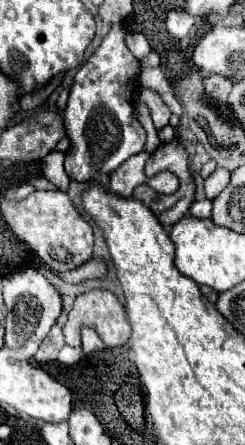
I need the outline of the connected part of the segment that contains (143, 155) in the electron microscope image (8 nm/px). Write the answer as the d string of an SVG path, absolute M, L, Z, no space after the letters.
M141 151L137 155L129 157L123 165L119 165L119 169L115 169L109 175L109 179L111 179L109 181L109 189L113 193L129 197L137 185L141 185L141 183L147 181L147 177L143 173L143 165L145 165L147 159L149 159L147 151Z

